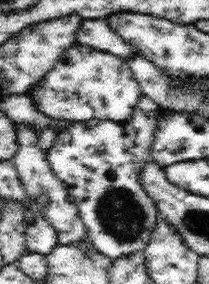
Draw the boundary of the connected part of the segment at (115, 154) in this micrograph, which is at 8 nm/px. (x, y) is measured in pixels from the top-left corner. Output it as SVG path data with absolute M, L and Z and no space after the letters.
M142 96L128 121L112 121L111 118L92 118L73 122L58 133L52 147L47 149L47 160L56 177L68 188L68 195L76 202L81 220L87 229L87 239L96 251L112 261L119 257L142 252L147 247L155 228L159 211L155 201L147 194L141 182L144 165L152 161L154 131L164 111L152 98Z

